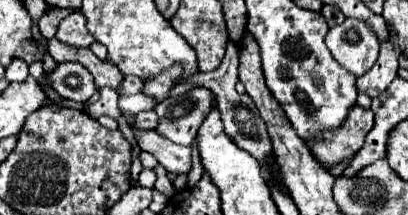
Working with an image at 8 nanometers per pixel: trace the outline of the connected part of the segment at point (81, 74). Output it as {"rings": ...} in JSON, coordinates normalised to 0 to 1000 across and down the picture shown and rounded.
{"rings":[[[142,293],[123,358],[123,405],[157,460],[211,470],[230,442],[235,386],[225,340],[196,293]]]}

